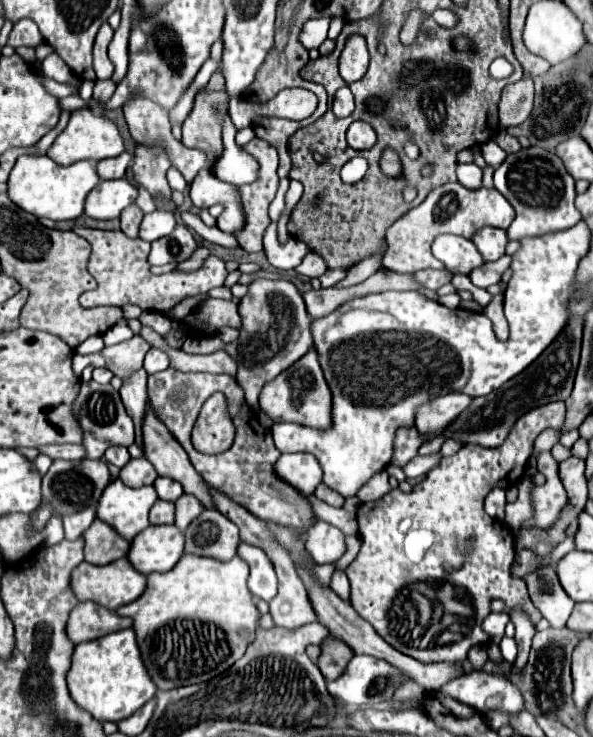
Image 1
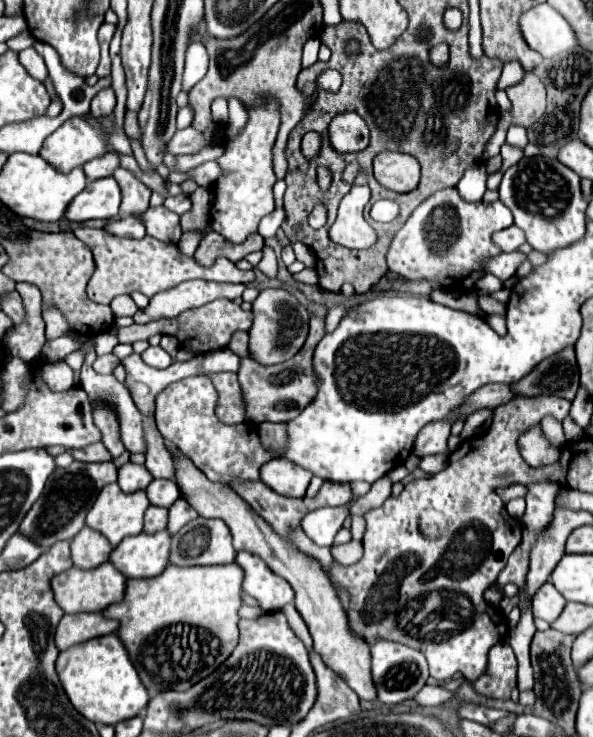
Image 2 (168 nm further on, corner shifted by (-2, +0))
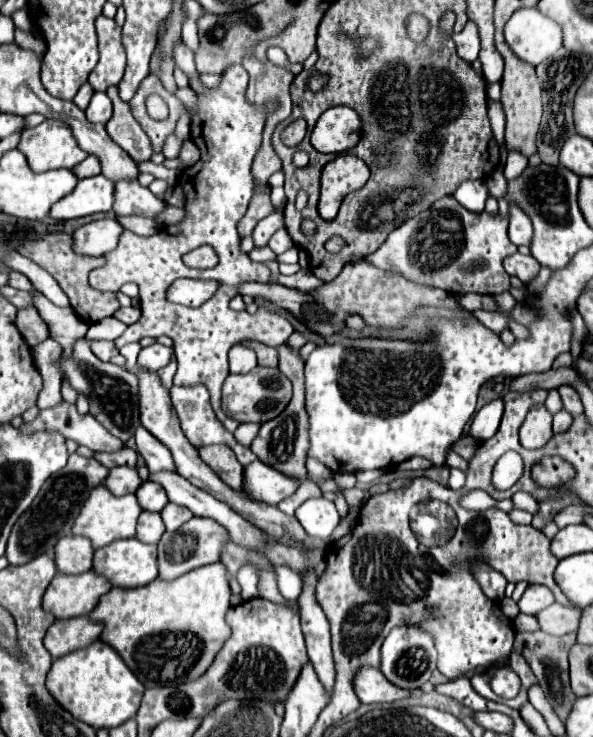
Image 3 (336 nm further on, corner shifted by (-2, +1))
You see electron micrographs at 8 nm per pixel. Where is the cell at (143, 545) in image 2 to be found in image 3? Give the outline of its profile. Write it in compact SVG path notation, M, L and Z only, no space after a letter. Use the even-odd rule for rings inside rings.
M138 538L116 540L96 550L92 570L108 576L114 586L146 586L148 582L158 578L156 546L144 544Z

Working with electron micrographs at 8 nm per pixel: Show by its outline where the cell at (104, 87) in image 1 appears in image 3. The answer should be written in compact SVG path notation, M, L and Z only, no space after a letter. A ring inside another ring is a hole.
M94 92L88 108L86 108L86 116L88 120L92 120L92 124L106 124L112 116L112 100L108 98L106 92Z

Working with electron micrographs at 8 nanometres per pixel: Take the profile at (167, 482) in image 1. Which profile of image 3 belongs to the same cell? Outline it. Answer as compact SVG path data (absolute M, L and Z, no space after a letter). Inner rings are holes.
M150 480L138 488L136 498L140 500L140 506L148 512L160 512L168 504L168 496L166 496L164 488Z

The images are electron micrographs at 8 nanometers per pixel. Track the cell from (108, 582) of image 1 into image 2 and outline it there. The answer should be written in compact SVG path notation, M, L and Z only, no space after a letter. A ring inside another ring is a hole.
M104 563L88 571L72 567L52 579L52 591L54 591L56 603L64 609L64 613L104 611L110 603L118 603L124 597L124 589L126 589L126 577L118 569L114 569L112 563Z

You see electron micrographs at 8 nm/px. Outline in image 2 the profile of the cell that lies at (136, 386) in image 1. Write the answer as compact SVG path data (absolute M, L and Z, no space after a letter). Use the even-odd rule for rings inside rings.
M144 419L144 431L146 431L146 469L152 473L154 479L168 479L176 483L176 473L172 473L172 455L164 447L164 441L154 425L152 419Z

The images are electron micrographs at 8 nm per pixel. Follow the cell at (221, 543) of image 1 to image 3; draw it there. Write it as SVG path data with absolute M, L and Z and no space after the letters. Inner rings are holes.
M194 516L186 524L182 524L176 532L164 532L162 540L158 542L158 568L160 578L178 578L194 568L220 562L224 546L230 542L228 530L212 518L198 518Z

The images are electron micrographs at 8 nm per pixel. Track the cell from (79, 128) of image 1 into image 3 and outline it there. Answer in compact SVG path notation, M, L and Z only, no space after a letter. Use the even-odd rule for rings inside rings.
M46 120L36 128L28 128L28 132L20 136L18 150L28 158L34 172L74 168L88 156L88 152L78 146L70 126L62 120Z

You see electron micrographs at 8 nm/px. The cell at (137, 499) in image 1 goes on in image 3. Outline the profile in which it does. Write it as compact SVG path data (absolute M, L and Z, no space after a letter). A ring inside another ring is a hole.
M102 484L90 492L84 508L80 510L80 516L74 522L72 534L88 536L92 540L94 548L102 548L102 546L108 546L112 540L134 536L136 534L136 522L138 522L140 514L142 514L142 506L138 504L134 494L126 494L126 496L118 498Z

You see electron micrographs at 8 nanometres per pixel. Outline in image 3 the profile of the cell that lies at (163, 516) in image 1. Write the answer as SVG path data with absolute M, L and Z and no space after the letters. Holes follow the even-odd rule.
M142 512L136 528L136 538L144 540L146 544L158 544L164 534L164 522L156 512Z

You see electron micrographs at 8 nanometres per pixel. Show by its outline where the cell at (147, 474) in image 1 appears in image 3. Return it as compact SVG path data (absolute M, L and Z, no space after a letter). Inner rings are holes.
M120 466L120 468L114 468L110 470L108 478L106 478L106 488L114 492L114 496L124 496L124 494L132 494L140 488L142 480L136 472L136 468L130 468L130 466Z

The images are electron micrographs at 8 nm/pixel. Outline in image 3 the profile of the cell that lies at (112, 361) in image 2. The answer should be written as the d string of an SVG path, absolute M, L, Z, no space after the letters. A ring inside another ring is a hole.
M92 342L92 352L102 360L102 362L110 362L112 356L118 354L116 346L112 342Z

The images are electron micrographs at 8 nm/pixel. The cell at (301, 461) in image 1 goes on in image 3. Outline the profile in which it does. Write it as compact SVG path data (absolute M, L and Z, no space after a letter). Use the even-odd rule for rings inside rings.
M260 460L252 462L246 468L246 476L248 476L248 496L252 496L254 500L264 500L272 506L292 496L300 486L300 480L282 474Z

